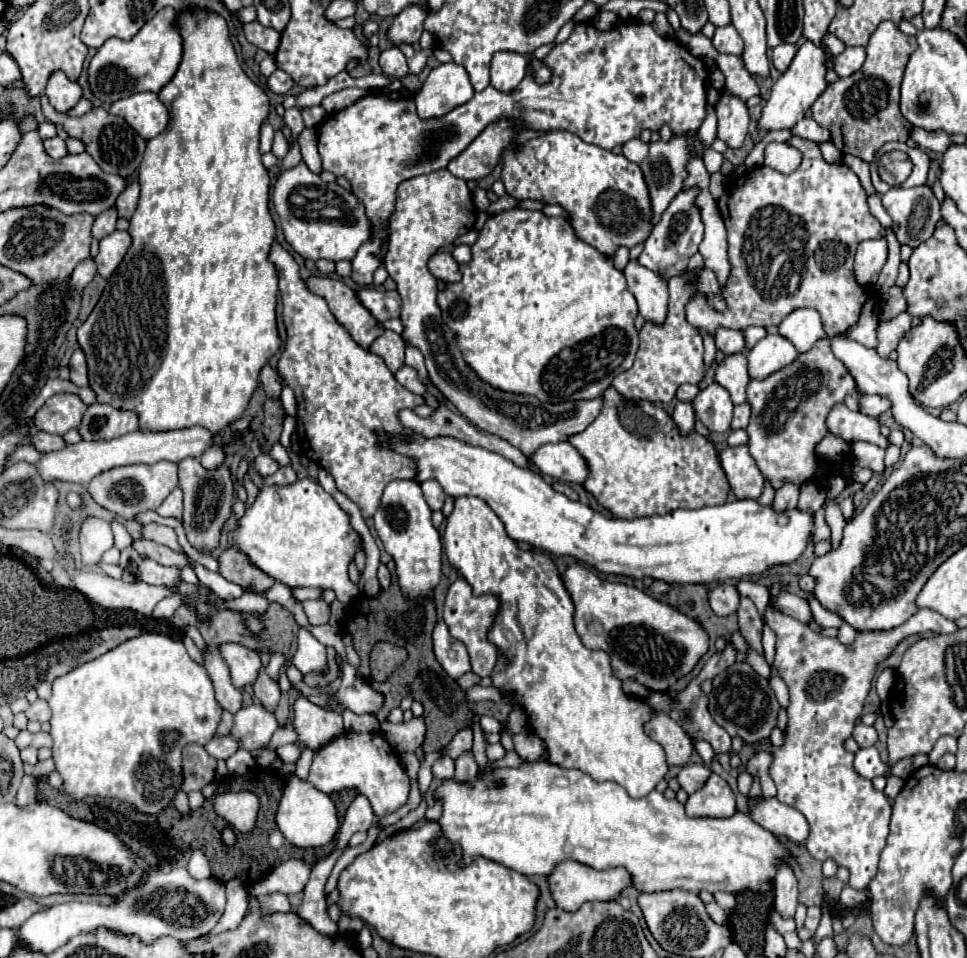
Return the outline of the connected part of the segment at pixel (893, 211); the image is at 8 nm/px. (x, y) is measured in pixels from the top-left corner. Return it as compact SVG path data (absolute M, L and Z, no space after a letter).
M928 185L912 187L910 191L900 189L902 187L892 187L888 193L884 193L882 205L892 217L898 243L916 249L920 243L932 237L936 223L940 221L940 203Z

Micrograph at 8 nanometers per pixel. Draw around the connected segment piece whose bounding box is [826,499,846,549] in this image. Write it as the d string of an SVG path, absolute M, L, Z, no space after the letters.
M830 499L826 501L826 523L832 529L832 539L830 539L832 549L836 549L840 545L840 541L842 541L842 529L846 525L846 521L844 521L844 517L840 513L840 507L834 505Z

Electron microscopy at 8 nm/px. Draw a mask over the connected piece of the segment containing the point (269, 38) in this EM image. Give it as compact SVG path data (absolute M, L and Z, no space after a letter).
M252 21L252 23L244 25L244 35L258 49L264 49L268 53L276 53L276 49L278 49L280 33L276 29L270 29L270 27L260 25L258 21Z

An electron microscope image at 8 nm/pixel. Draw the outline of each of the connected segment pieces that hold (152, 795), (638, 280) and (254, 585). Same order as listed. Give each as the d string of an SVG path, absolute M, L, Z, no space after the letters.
M142 633L58 677L48 705L52 709L52 759L64 779L62 793L74 801L82 801L84 797L118 799L146 815L158 815L174 805L172 801L184 781L182 749L188 743L206 745L214 737L222 715L206 669L190 659L182 641L174 641L162 633Z
M630 261L624 269L624 277L630 293L638 301L640 315L654 325L662 325L668 315L668 287L658 281L650 269L642 269L638 261Z
M226 549L218 557L218 567L220 575L226 581L236 583L240 587L248 587L254 593L266 593L276 583L272 577L266 577L260 569L254 569L254 565L250 565L250 561L242 557L242 553L234 553L234 549Z

